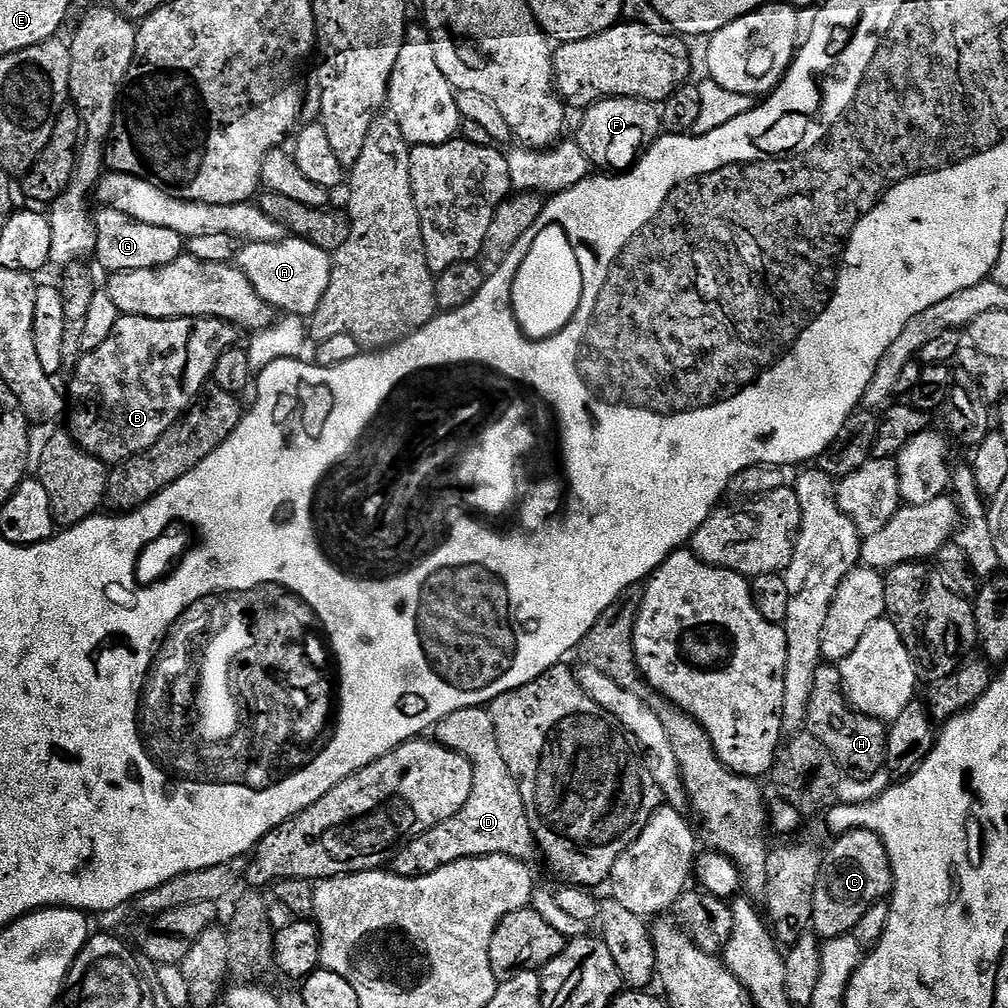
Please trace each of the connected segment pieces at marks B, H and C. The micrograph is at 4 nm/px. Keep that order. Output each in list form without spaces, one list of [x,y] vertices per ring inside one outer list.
[[[121,315],[110,330],[110,338],[98,350],[85,352],[70,373],[66,396],[70,401],[70,431],[82,448],[109,466],[123,464],[139,452],[145,452],[187,413],[205,391],[214,366],[228,348],[237,347],[238,329],[213,316],[195,316],[189,320],[155,320]]]
[[[821,663],[816,671],[806,728],[811,735],[820,739],[823,748],[830,750],[832,760],[840,763],[849,777],[868,777],[886,768],[889,725],[883,720],[876,720],[873,716],[857,712],[848,703],[840,679],[840,669],[831,663]]]
[[[856,827],[839,835],[832,849],[826,852],[820,866],[820,877],[814,890],[812,928],[825,941],[846,936],[856,927],[858,918],[870,906],[887,901],[892,895],[892,863],[882,838],[865,828]]]

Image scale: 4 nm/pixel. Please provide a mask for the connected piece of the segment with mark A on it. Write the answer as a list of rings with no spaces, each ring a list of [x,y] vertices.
[[[285,238],[275,244],[254,244],[251,242],[239,249],[238,267],[254,286],[256,293],[271,304],[273,309],[284,314],[310,318],[324,301],[330,286],[333,257],[324,249],[305,240]]]

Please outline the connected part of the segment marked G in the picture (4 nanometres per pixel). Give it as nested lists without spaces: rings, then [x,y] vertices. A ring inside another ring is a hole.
[[[107,206],[95,213],[96,250],[94,260],[102,267],[108,268],[109,273],[129,272],[143,268],[161,268],[174,263],[180,256],[185,255],[186,240],[174,230],[166,230],[162,226],[150,226],[122,214],[117,208]]]

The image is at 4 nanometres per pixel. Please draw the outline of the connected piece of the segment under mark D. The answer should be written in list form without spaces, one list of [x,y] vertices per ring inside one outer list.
[[[487,707],[463,708],[454,710],[454,714],[446,714],[446,718],[439,720],[435,726],[434,739],[469,760],[474,770],[474,786],[462,810],[397,851],[394,857],[395,875],[425,876],[434,870],[442,870],[442,866],[475,856],[512,856],[525,862],[537,859],[536,835],[532,832],[532,824],[522,802],[520,786],[510,774],[506,762],[502,762],[498,734],[494,734],[494,718]]]

